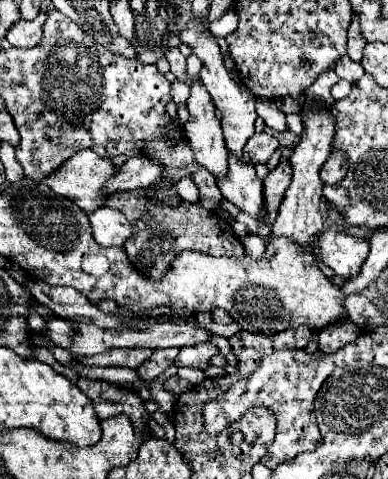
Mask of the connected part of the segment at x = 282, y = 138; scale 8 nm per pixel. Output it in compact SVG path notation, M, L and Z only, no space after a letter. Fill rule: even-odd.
M268 128L266 132L268 132L268 134L272 134L274 138L278 138L278 142L280 142L280 150L282 150L280 160L288 160L288 158L290 158L290 154L292 154L292 150L294 150L294 146L296 146L296 142L300 140L300 136L296 136L296 134L294 134L294 132L290 132L290 130L276 132L276 130Z

